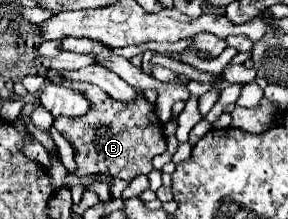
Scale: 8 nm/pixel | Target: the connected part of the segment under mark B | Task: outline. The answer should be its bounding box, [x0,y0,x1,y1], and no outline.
[55,81,165,181]

